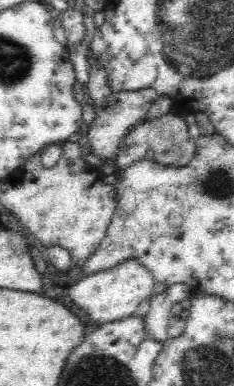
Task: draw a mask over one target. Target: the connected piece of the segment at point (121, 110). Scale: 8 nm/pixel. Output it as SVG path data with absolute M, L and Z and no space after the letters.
M87 56L89 67L89 83L87 83L87 95L91 100L91 107L95 110L95 118L88 127L85 137L89 140L89 150L95 155L99 155L101 160L107 161L120 151L122 141L131 134L131 129L135 125L142 125L149 109L160 97L155 89L139 89L138 91L117 92L108 85L107 73L99 64L100 61Z

